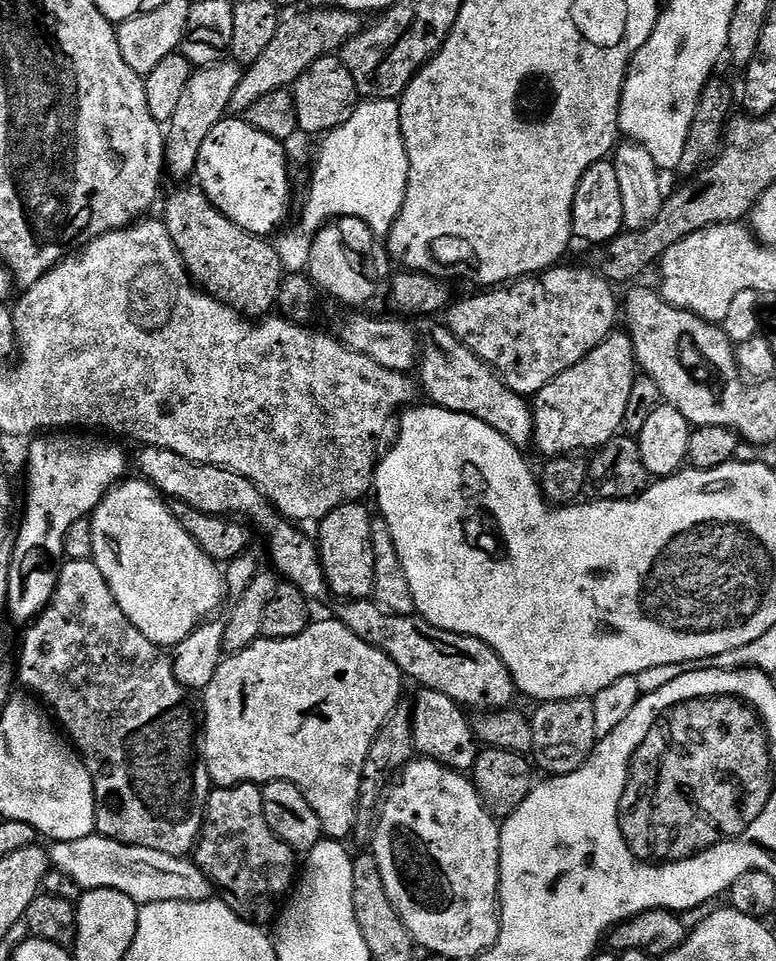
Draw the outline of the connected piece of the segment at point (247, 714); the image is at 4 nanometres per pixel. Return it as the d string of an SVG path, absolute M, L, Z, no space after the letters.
M329 618L329 620L318 620L319 619L315 622L309 623L308 629L294 638L282 638L281 640L261 638L259 640L255 640L255 642L246 650L225 655L224 660L218 666L218 674L214 674L214 682L210 682L210 686L204 689L202 693L202 699L204 699L204 712L202 708L202 755L206 762L206 770L210 774L213 785L217 788L233 788L236 784L259 784L263 786L270 783L271 780L285 780L294 786L298 786L298 790L302 790L302 794L306 794L306 802L310 802L310 806L314 806L314 814L318 814L318 822L322 822L324 836L330 840L344 842L347 841L356 831L356 805L360 802L362 770L366 766L366 758L370 754L370 746L374 742L376 735L378 735L382 730L384 723L390 718L390 714L396 708L396 705L401 703L402 696L400 696L400 680L402 681L402 673L400 667L398 667L397 664L389 658L389 656L382 654L382 650L378 650L374 646L370 646L366 642L362 642L362 638L358 638L358 634L354 634L354 630L347 628L341 620L335 618Z

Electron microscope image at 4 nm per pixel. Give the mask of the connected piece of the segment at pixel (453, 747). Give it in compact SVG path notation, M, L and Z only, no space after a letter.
M429 688L417 691L412 704L412 729L417 753L429 760L436 760L457 772L471 773L478 755L478 741L469 713L455 704L446 694L438 694Z

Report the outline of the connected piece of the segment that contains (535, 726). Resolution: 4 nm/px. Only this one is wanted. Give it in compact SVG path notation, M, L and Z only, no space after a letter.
M588 698L573 700L549 700L541 703L536 713L531 713L532 750L531 759L549 777L565 776L578 770L588 761L598 743L594 730L594 706Z

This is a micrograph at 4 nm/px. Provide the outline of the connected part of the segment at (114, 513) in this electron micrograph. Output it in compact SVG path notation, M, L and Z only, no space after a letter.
M143 478L132 479L125 479L111 488L91 514L94 534L92 560L98 570L102 570L102 578L106 578L122 614L126 614L126 618L130 618L133 626L146 634L150 642L154 642L159 648L171 650L215 613L212 611L226 597L226 580L222 575L221 565L209 558L196 545L194 538L186 534L165 497L157 492L156 487Z

